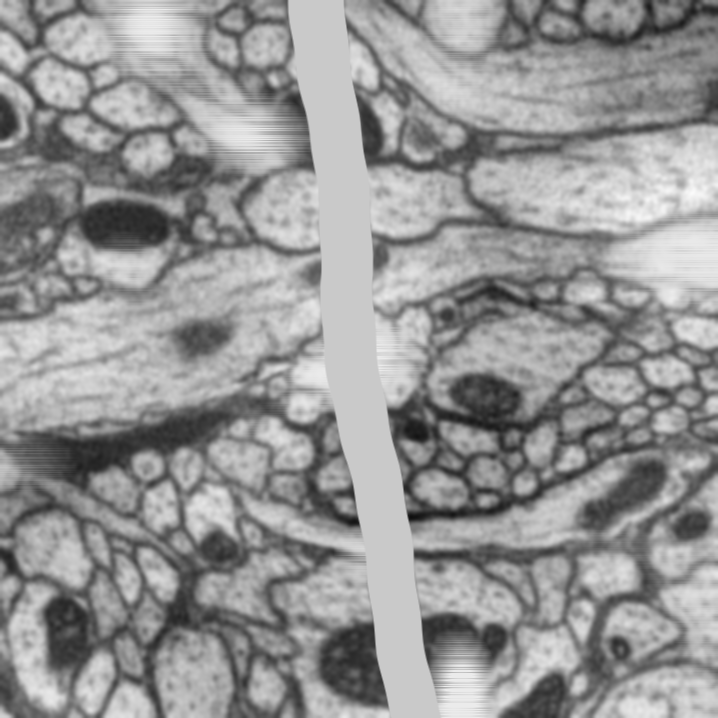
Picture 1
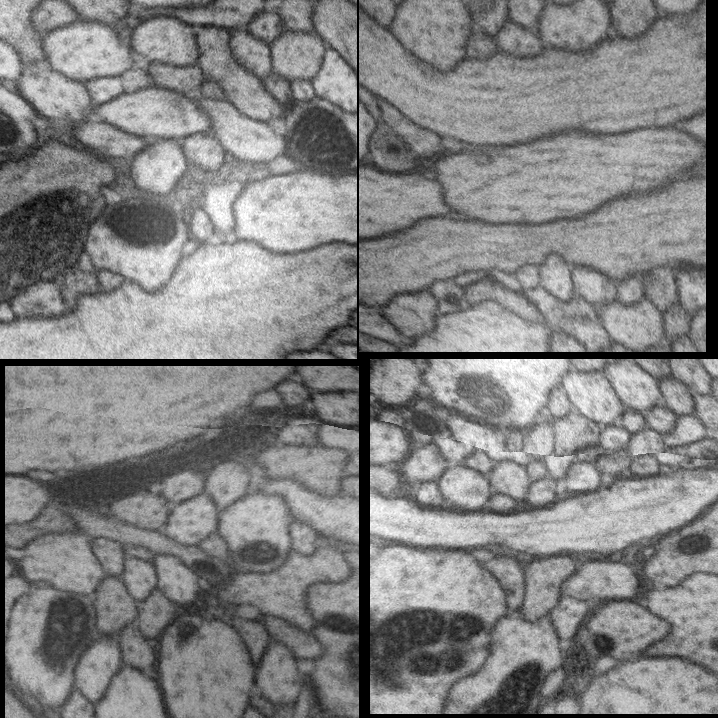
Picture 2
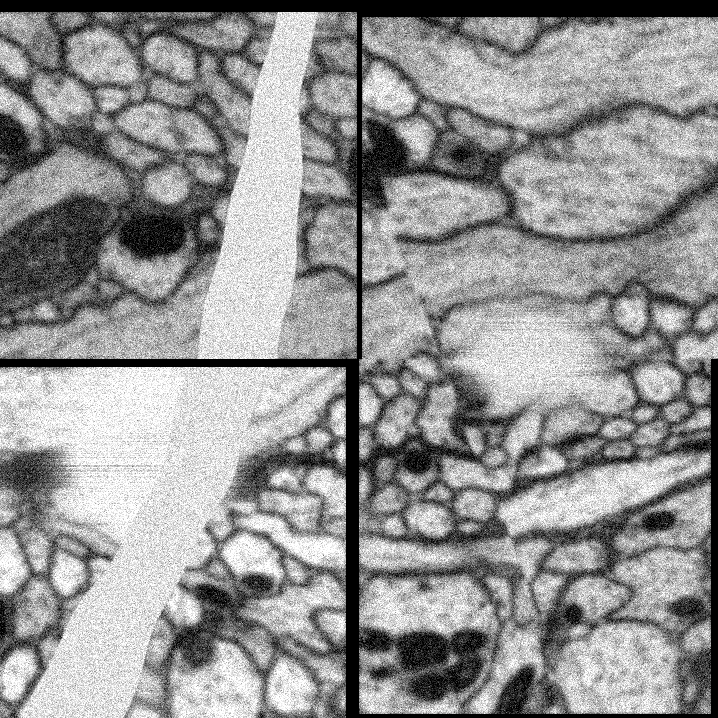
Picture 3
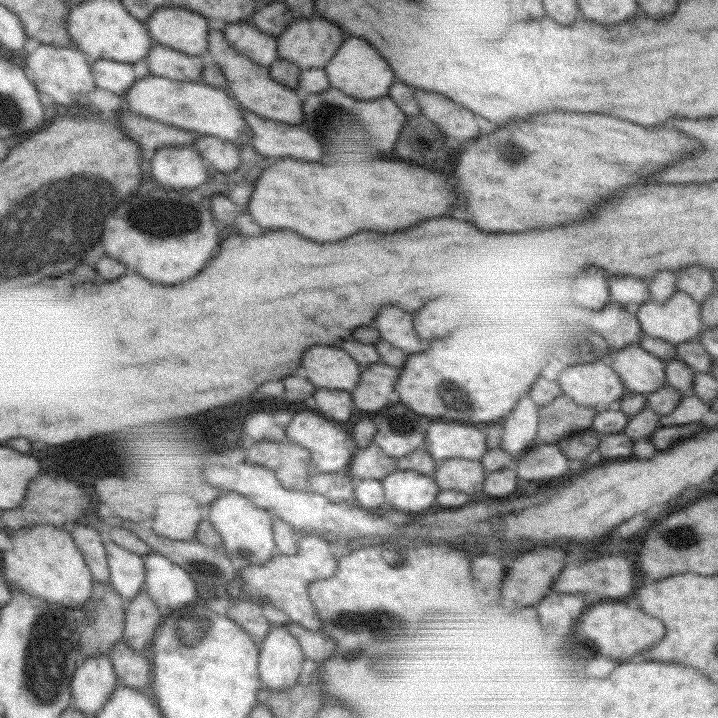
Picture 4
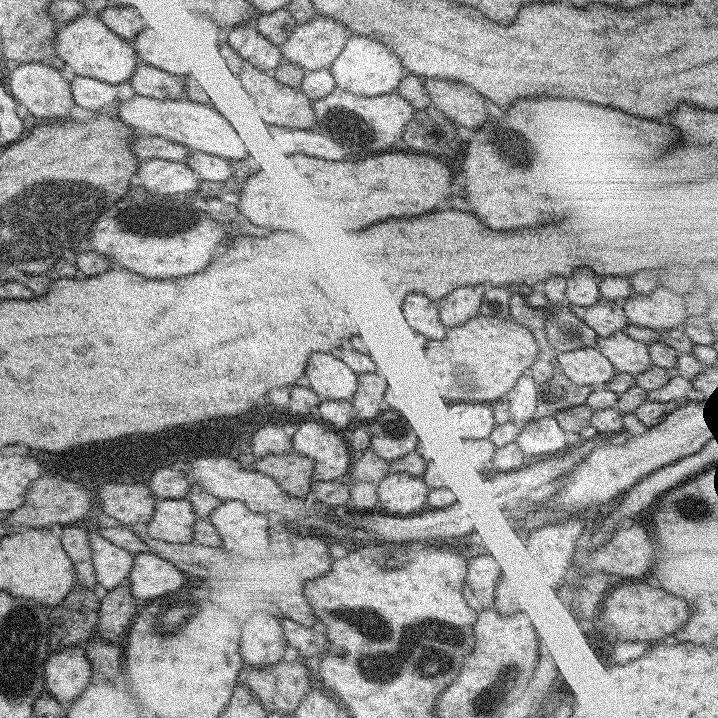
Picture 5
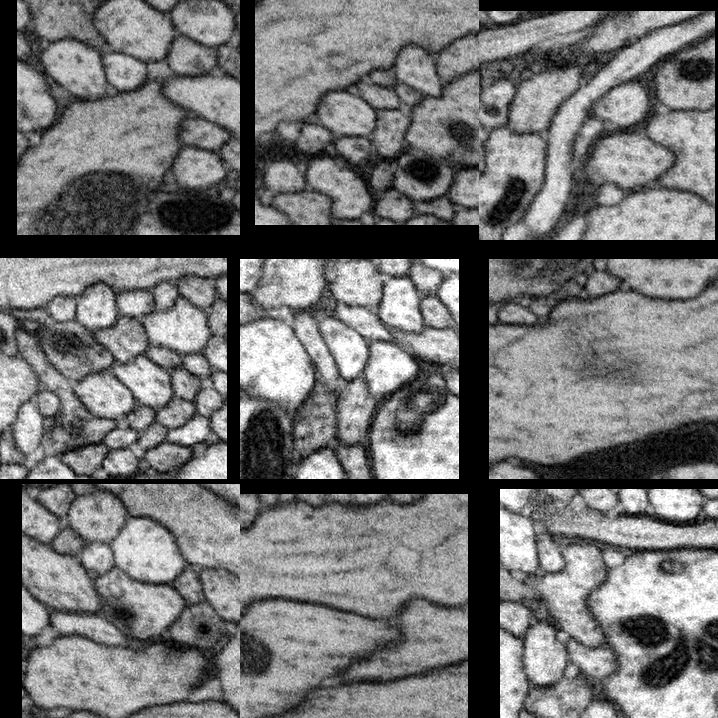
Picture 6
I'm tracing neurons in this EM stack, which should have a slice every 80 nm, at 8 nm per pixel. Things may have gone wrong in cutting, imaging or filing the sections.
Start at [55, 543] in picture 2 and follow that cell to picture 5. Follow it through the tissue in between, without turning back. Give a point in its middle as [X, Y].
[30, 562]

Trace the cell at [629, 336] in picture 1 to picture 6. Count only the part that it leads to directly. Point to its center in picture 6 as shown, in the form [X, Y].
[127, 340]

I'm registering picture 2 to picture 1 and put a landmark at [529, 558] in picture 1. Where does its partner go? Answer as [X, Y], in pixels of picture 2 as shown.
[521, 560]

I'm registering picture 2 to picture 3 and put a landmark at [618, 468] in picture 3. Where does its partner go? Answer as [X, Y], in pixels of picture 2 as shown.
[649, 485]

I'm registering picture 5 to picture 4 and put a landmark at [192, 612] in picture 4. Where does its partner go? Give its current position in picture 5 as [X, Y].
[173, 600]

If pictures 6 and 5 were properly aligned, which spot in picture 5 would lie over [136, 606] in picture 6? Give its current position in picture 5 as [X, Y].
[362, 120]

